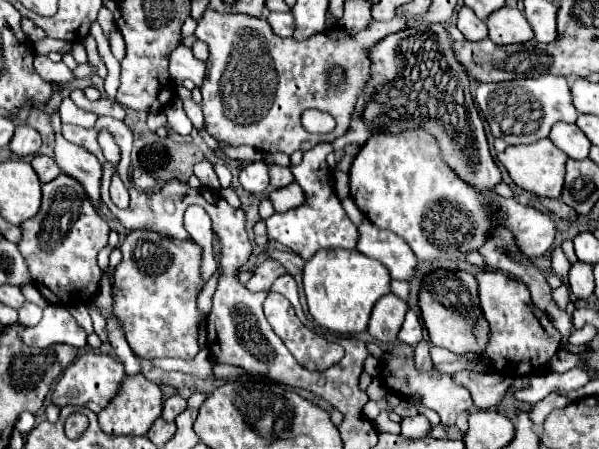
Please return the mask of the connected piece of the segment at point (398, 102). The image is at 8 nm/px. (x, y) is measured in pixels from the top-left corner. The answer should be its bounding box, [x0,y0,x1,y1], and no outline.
[343,24,501,192]

